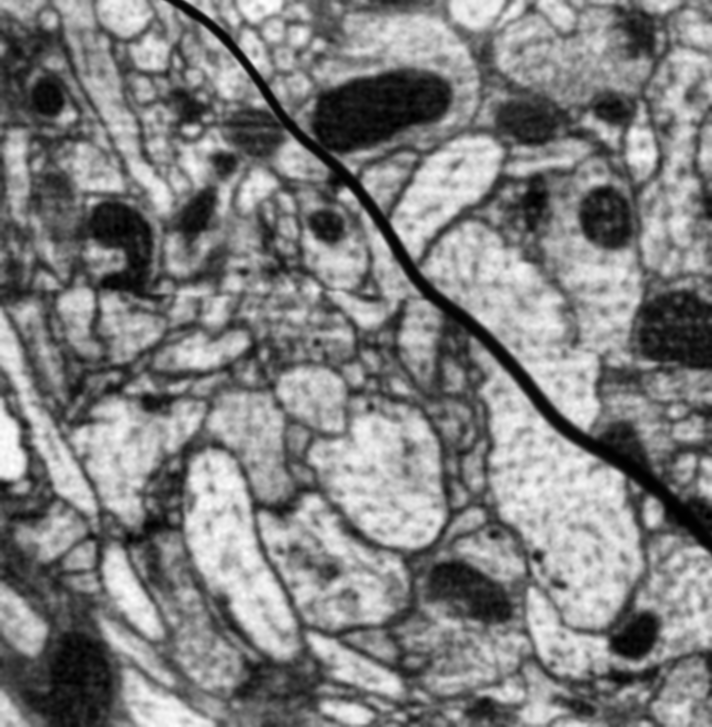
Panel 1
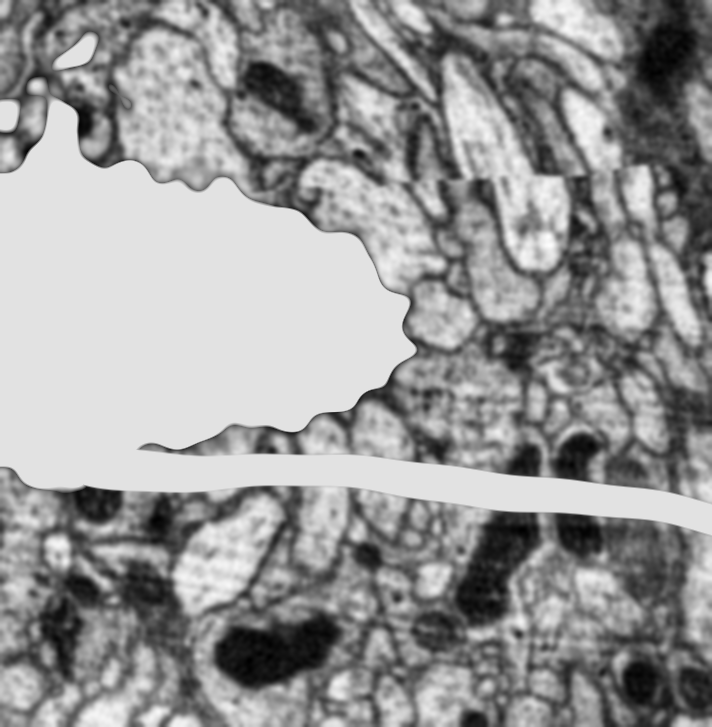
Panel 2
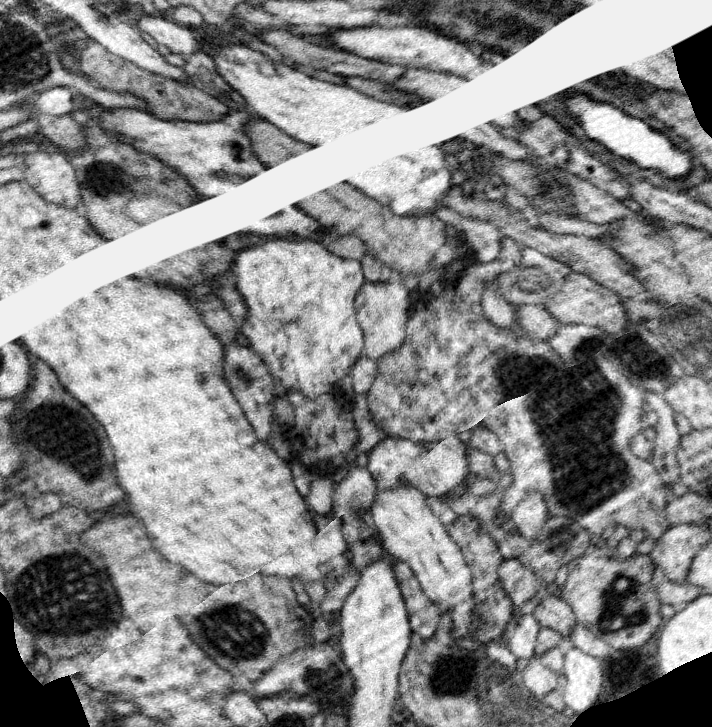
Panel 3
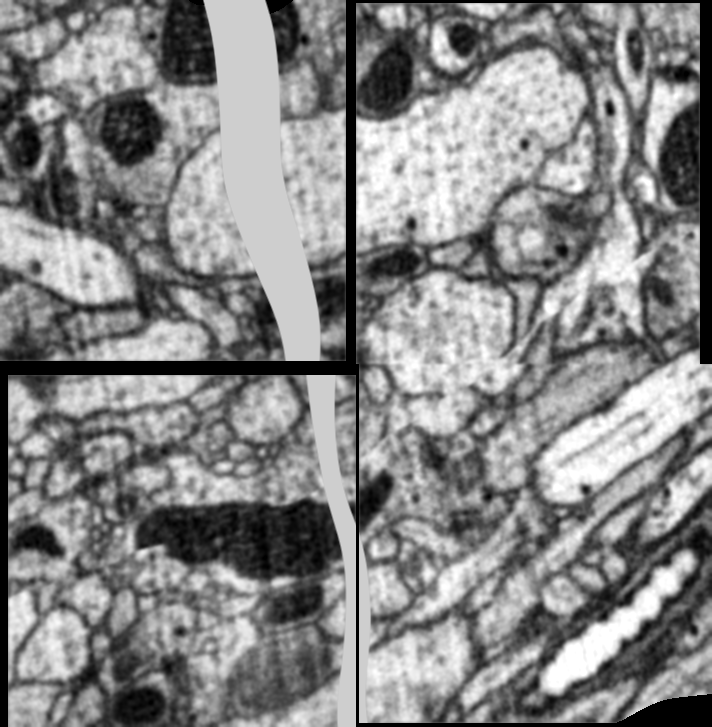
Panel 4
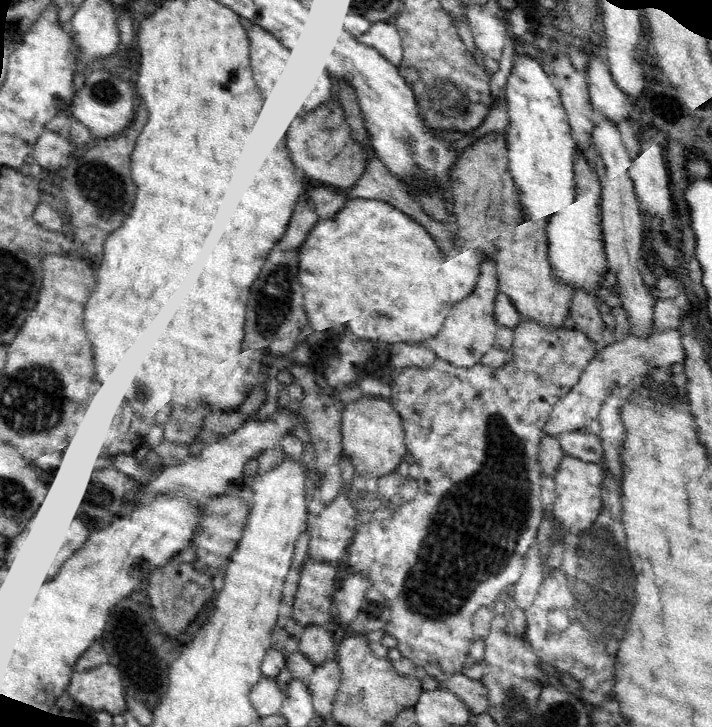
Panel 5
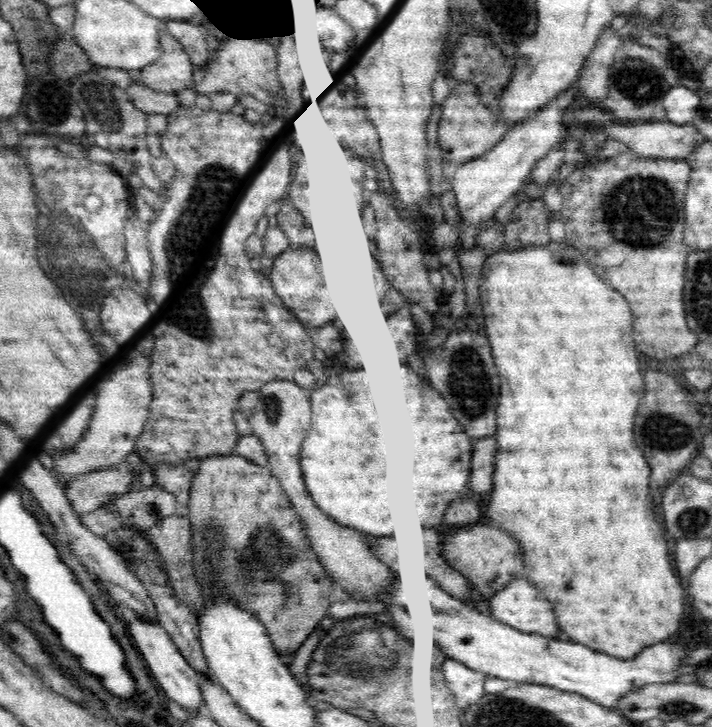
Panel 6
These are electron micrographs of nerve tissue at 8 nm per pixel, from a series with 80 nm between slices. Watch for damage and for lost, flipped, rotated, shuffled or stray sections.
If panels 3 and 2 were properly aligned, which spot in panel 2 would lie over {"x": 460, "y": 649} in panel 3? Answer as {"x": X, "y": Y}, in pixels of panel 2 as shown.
{"x": 271, "y": 648}

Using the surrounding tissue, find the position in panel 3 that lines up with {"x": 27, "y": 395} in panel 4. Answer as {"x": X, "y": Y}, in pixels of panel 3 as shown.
{"x": 485, "y": 674}

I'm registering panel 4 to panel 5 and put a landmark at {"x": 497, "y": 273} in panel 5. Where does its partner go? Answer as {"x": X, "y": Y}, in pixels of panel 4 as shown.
{"x": 517, "y": 400}

